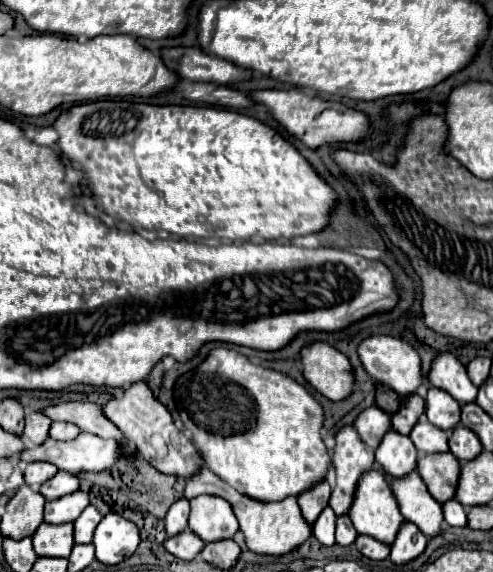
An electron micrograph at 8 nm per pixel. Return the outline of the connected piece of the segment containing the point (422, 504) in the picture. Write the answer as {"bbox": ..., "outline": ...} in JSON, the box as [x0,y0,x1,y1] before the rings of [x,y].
{"bbox":[386,472,444,538],"outline":[[[416,472],[408,474],[406,478],[402,480],[394,480],[394,478],[388,478],[386,480],[390,482],[394,494],[396,494],[396,500],[398,500],[398,506],[404,514],[404,518],[412,524],[416,524],[420,528],[420,532],[426,536],[426,538],[434,538],[442,532],[442,522],[444,522],[444,516],[442,516],[442,504],[438,504],[426,484],[420,480],[420,476]]]}

